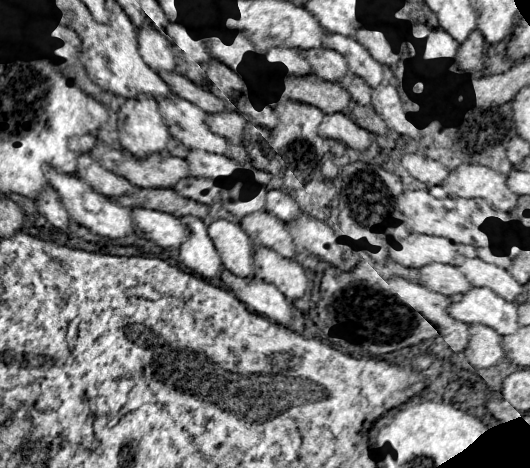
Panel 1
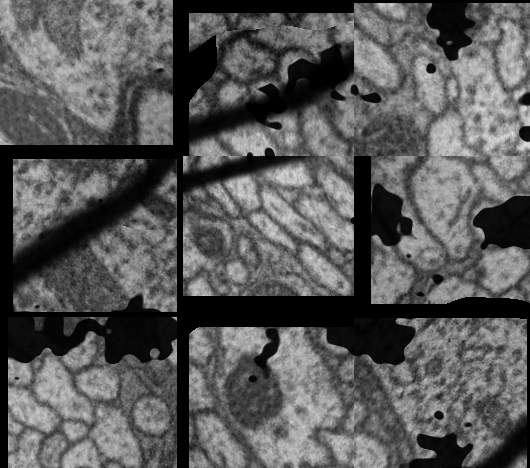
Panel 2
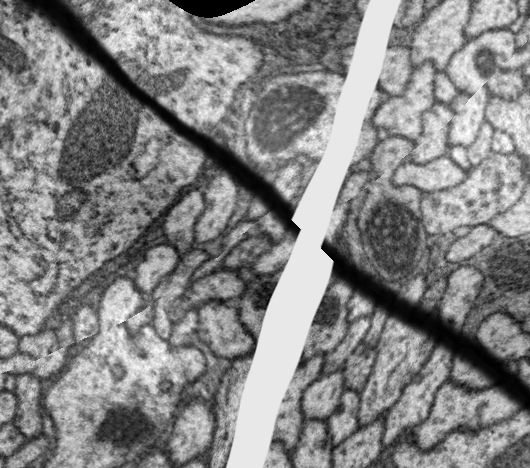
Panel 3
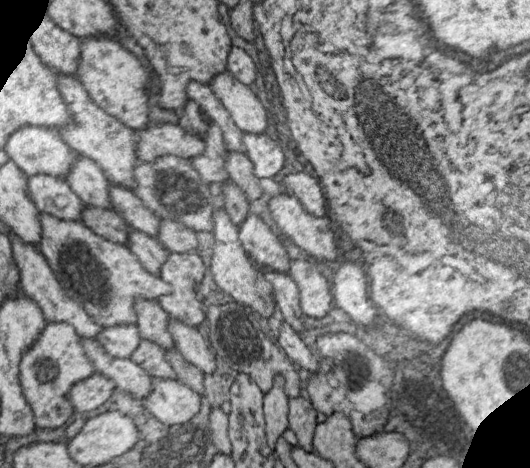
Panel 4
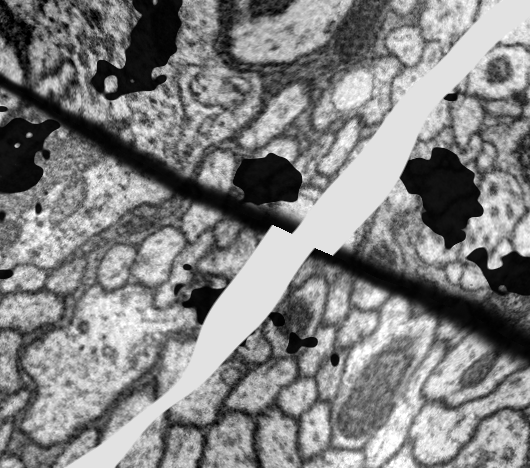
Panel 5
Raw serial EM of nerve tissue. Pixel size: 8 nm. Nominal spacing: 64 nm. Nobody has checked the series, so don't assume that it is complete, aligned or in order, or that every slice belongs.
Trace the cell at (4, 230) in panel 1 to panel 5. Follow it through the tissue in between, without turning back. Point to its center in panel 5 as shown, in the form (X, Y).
(67, 279)

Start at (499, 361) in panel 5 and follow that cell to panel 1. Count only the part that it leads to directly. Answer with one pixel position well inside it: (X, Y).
(343, 3)

